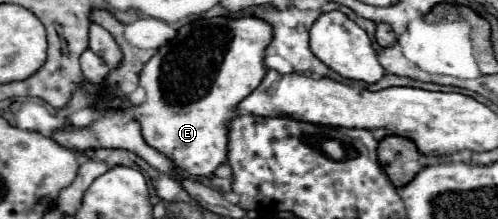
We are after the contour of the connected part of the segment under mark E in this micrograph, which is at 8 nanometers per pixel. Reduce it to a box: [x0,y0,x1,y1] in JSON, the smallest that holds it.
[133,16,271,178]

